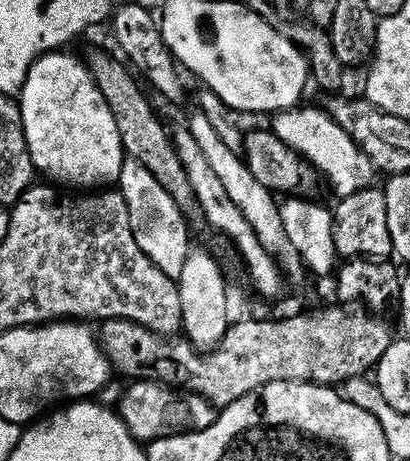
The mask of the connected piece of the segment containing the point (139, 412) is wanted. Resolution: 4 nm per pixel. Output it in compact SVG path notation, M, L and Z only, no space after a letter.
M132 381L125 385L128 386L120 397L118 412L130 435L138 442L151 443L169 434L205 429L210 427L216 418L217 410L205 397L185 395L156 381Z

